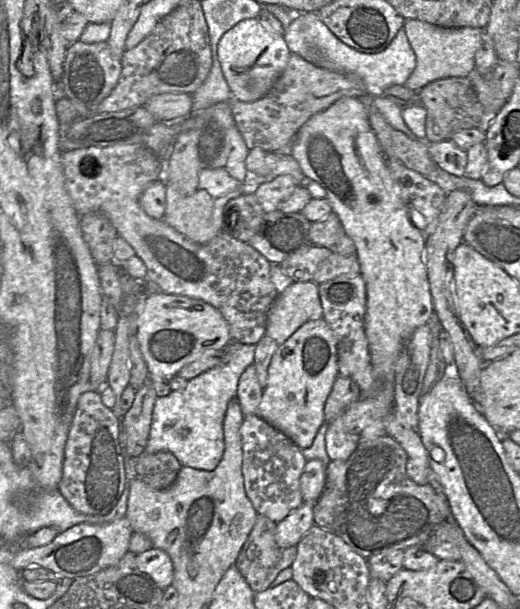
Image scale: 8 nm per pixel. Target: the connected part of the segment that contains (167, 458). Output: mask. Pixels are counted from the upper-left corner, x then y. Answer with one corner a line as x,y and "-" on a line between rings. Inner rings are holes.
169,451
143,452
136,458
135,471
144,483
156,490
169,488
177,478
181,463

